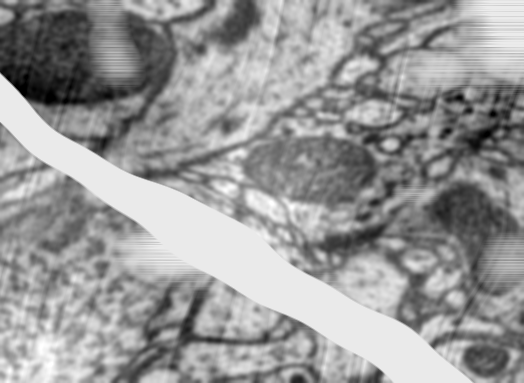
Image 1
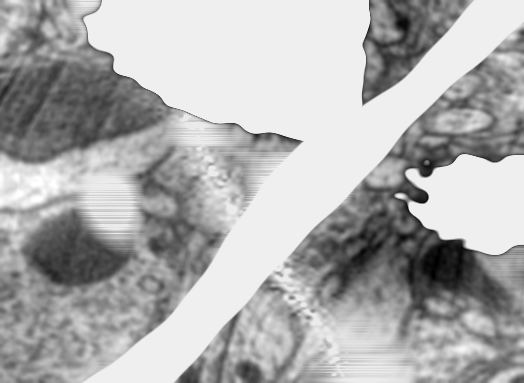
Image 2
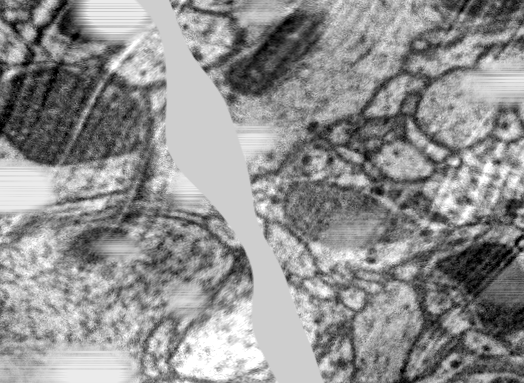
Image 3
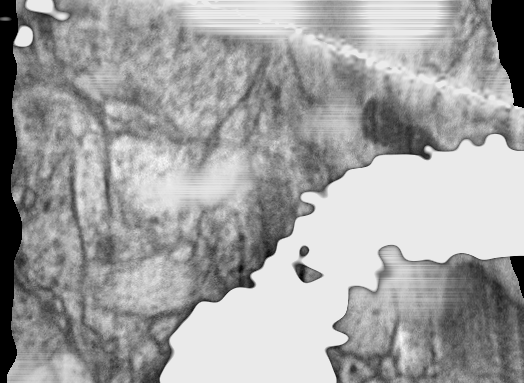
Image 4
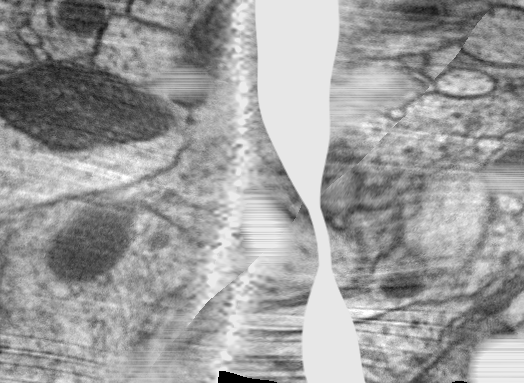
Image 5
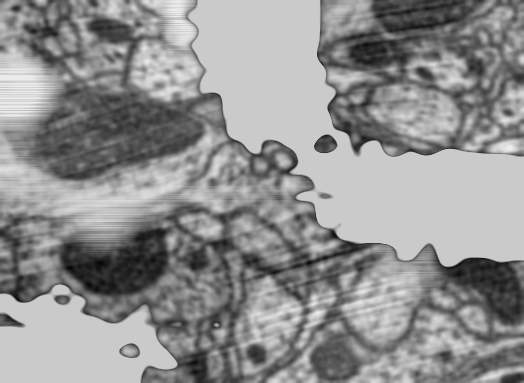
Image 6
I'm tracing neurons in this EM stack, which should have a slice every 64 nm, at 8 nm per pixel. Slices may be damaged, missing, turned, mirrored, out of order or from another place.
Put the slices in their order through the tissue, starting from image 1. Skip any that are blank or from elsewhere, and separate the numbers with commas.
1, 3, 4, 5, 6, 2

